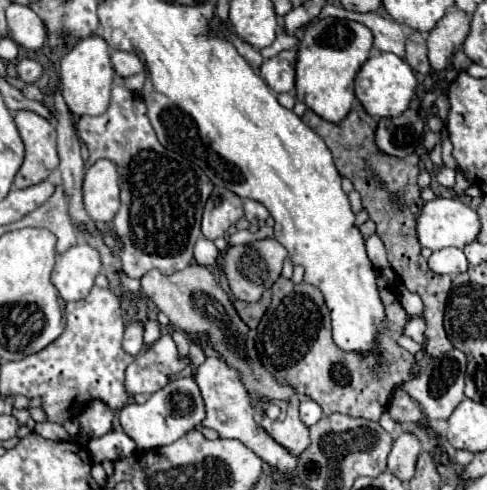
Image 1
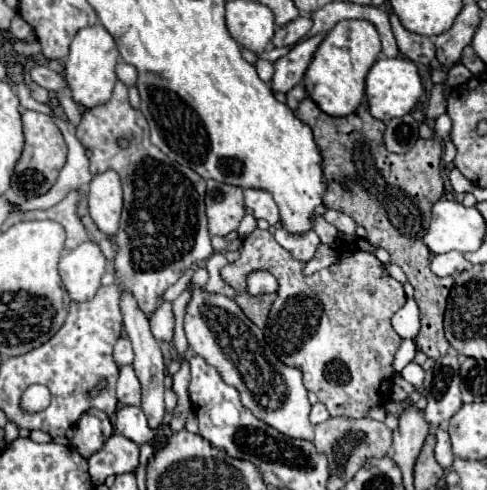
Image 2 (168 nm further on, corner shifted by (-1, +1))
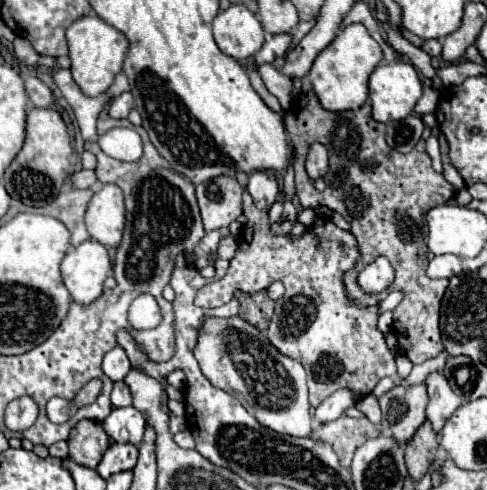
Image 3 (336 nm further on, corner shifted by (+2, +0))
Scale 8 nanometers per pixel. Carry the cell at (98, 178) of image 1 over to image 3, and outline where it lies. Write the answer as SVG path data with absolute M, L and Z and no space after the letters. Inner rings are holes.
M105 184L103 190L99 190L89 202L85 224L91 238L103 246L117 248L125 228L125 204L121 188L115 184Z

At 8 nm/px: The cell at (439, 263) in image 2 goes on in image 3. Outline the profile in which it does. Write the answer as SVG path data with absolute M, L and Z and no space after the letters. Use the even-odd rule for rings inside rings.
M453 254L433 256L427 264L429 278L453 278L461 273L461 258Z

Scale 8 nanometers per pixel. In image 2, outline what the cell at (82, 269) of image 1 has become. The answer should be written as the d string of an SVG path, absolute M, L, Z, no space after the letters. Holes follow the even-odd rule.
M86 241L60 259L60 277L72 301L88 301L96 295L106 271L106 259L94 241Z

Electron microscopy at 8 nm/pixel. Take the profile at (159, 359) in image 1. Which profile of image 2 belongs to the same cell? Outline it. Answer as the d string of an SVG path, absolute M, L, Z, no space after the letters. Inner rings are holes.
M132 365L120 367L120 379L116 385L116 393L118 393L120 405L136 405L136 407L140 405L142 387L140 387L140 381L138 381Z

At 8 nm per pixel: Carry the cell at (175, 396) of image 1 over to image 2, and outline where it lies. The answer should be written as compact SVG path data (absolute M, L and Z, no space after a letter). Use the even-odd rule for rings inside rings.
M122 407L118 413L116 413L116 431L128 439L132 439L134 443L142 445L142 443L148 443L150 439L158 437L162 433L162 429L166 425L170 425L172 421L172 415L164 415L160 427L152 429L148 425L148 419L144 415L144 411L140 407Z

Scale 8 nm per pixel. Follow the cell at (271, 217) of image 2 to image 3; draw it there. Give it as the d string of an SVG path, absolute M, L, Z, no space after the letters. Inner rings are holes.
M255 170L249 176L249 194L253 196L257 208L269 208L275 202L275 196L279 192L279 182L275 178L275 172L271 170Z

